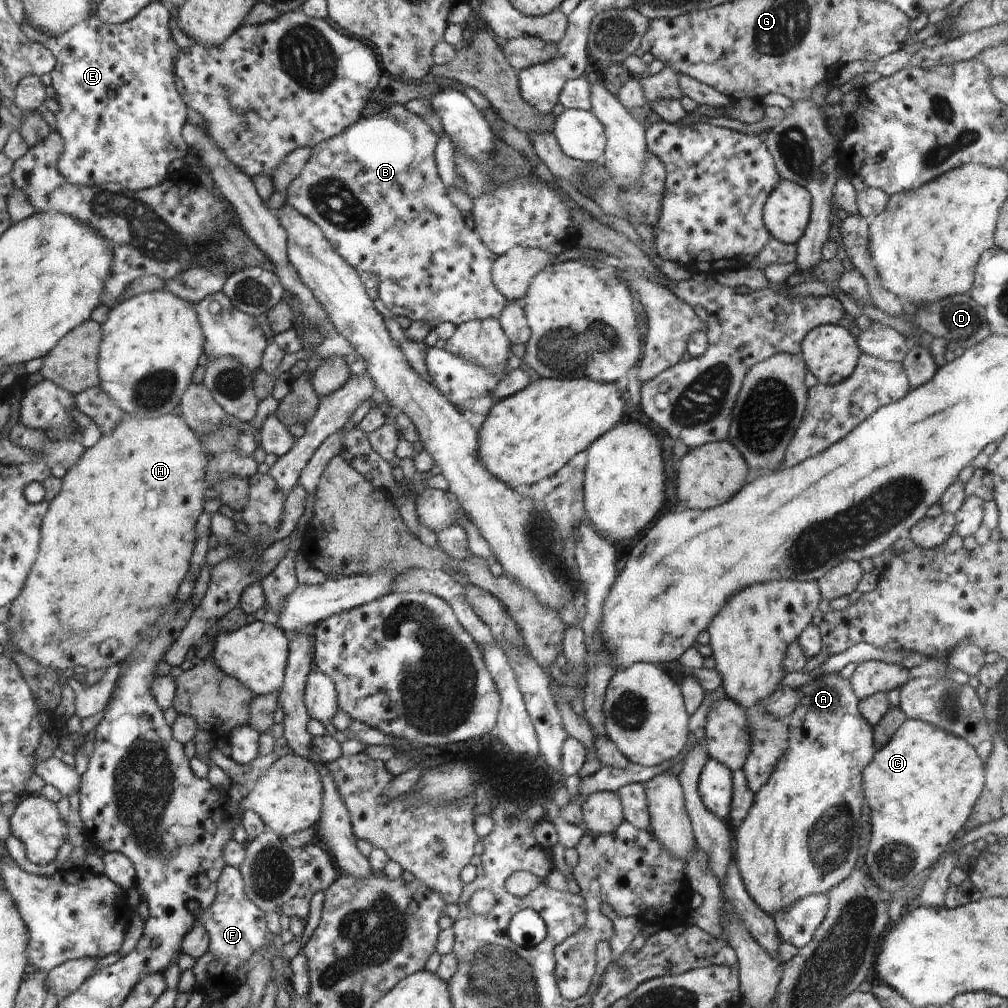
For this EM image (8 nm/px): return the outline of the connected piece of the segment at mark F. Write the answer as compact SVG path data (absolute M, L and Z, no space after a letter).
M234 865L224 868L217 882L217 896L212 906L201 912L200 925L209 934L208 950L196 961L193 991L206 994L228 995L238 986L235 984L237 968L244 964L259 949L269 931L263 910L245 893L245 884L240 870Z

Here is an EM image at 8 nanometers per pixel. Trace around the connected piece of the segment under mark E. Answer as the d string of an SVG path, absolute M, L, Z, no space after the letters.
M150 2L144 10L125 23L119 25L108 24L94 15L70 27L70 30L66 31L64 35L50 35L40 28L34 28L34 26L27 21L21 24L24 32L26 32L26 36L43 44L46 49L50 49L50 52L53 52L53 55L57 57L57 64L54 70L49 73L51 76L51 85L55 90L55 99L60 105L60 111L55 114L57 122L56 129L54 130L58 131L63 138L63 151L56 166L60 175L64 176L68 183L92 187L109 182L122 185L133 191L149 189L157 187L167 177L169 174L168 166L170 166L172 160L178 160L178 158L184 159L187 155L189 146L185 141L184 126L187 122L186 112L188 106L186 106L181 93L177 91L176 87L176 62L179 48L176 48L176 43L172 40L170 24L168 24L168 22L170 22L170 12L168 12L160 2Z

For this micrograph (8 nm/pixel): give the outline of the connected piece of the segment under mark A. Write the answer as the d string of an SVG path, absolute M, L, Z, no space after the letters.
M840 673L825 674L812 679L808 684L802 685L798 690L800 695L799 703L794 712L788 716L784 722L789 728L789 744L786 752L776 763L775 769L771 772L770 778L766 784L755 794L752 808L744 819L744 824L738 830L736 836L736 864L739 868L743 883L748 894L754 902L764 911L773 917L776 913L782 912L795 902L806 898L808 895L826 895L827 892L837 884L840 884L853 870L858 862L858 858L863 853L860 846L860 814L865 810L865 798L863 796L863 774L862 771L870 764L877 751L874 742L873 728L866 722L866 719L859 711L859 698L856 696L851 682L848 679L840 677Z

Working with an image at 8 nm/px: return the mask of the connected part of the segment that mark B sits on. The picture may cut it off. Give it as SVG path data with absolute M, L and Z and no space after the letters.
M392 105L377 112L374 116L359 117L358 122L343 130L340 134L319 142L312 147L312 156L308 158L302 172L287 187L286 204L295 208L302 216L306 216L317 224L332 248L358 273L371 272L379 278L378 298L392 312L394 317L410 318L411 322L425 322L432 329L440 323L449 322L458 326L469 320L484 320L487 318L499 320L503 308L508 304L505 296L498 292L492 280L492 267L497 256L480 240L480 237L466 227L462 212L448 197L448 188L442 183L434 161L434 149L438 138L432 132L432 123L426 117L412 113L404 105Z

